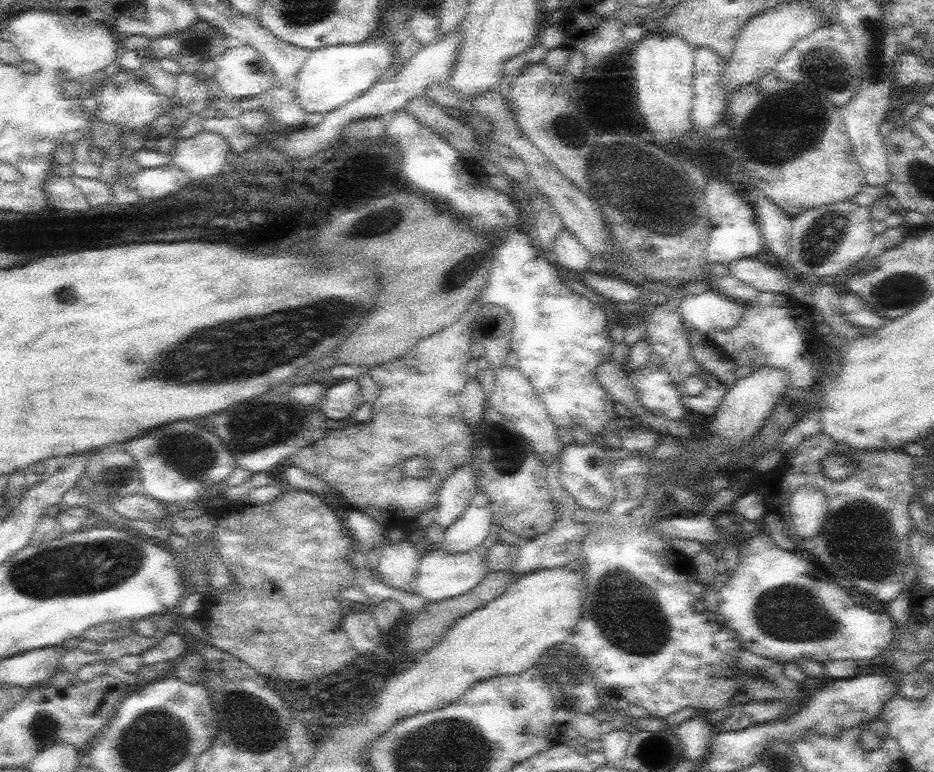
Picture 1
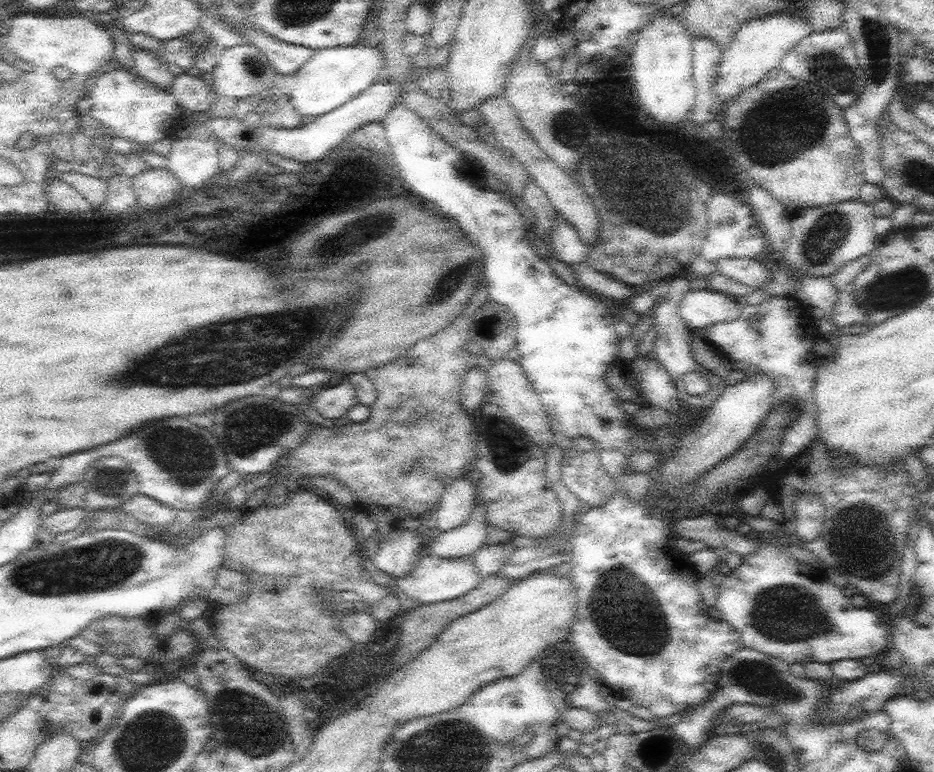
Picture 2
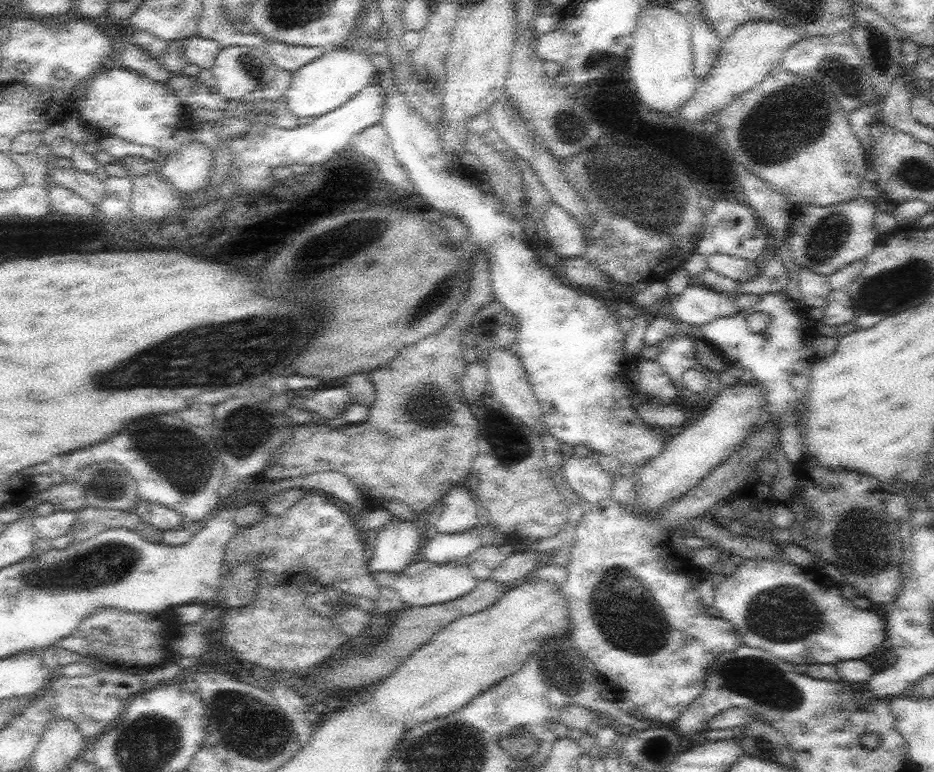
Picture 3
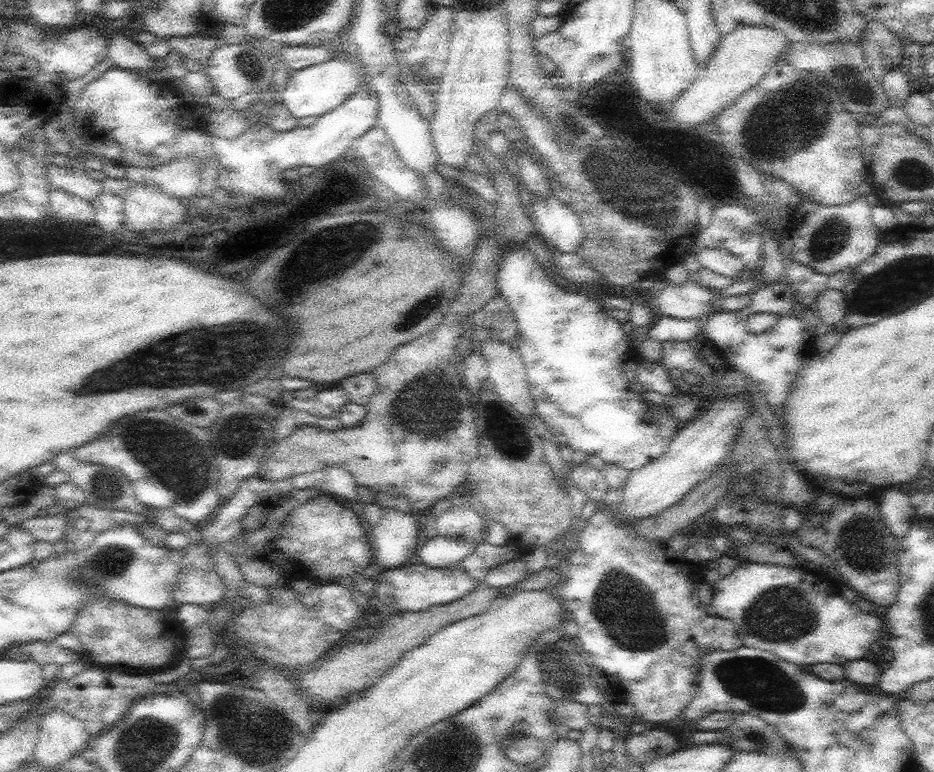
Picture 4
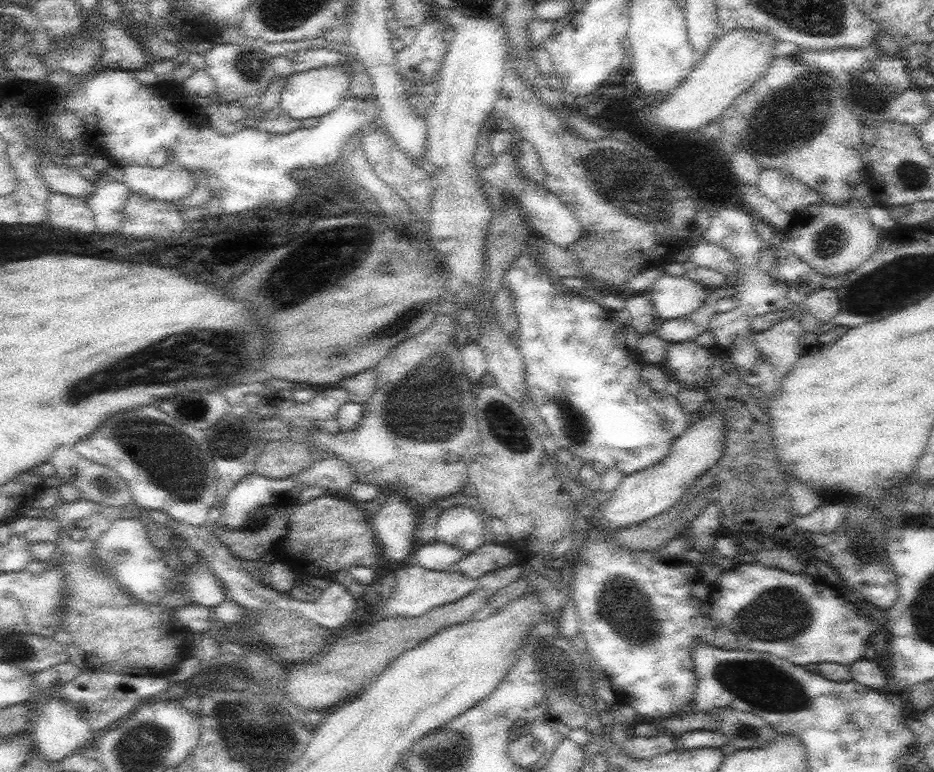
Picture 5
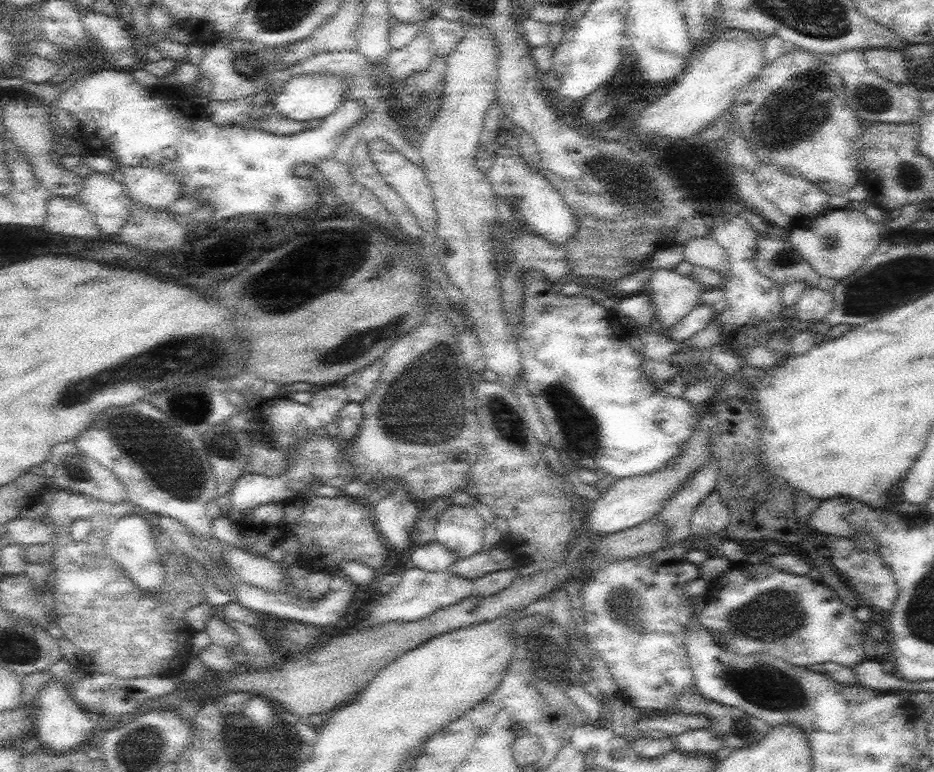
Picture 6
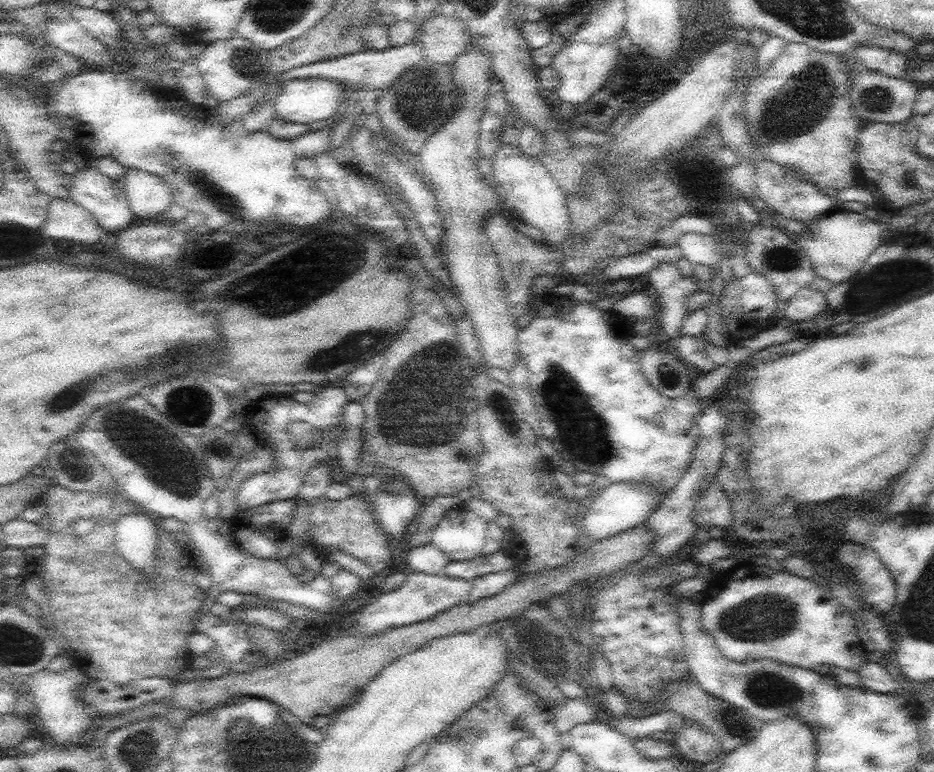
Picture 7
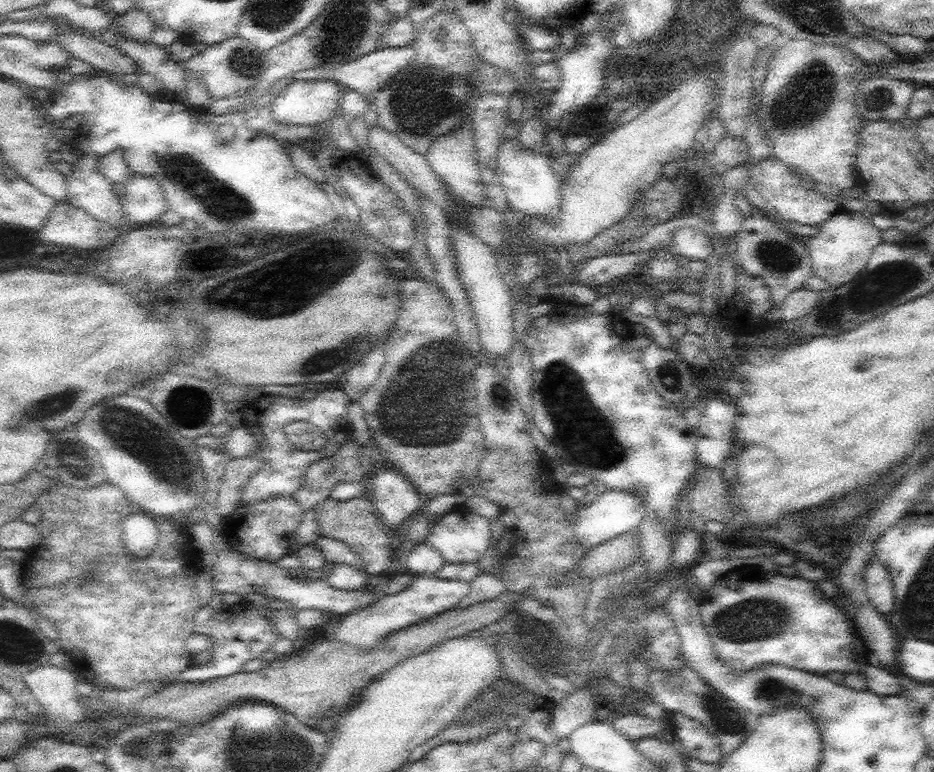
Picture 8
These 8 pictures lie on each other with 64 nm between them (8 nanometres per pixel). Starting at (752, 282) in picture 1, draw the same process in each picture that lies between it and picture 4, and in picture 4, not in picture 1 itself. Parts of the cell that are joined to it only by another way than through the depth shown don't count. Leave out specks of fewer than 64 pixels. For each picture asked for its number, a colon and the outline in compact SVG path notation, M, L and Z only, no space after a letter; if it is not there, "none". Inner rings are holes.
2: M717 258L711 262L713 268L727 276L727 278L733 278L735 282L739 284L745 284L745 286L753 286L753 288L759 288L767 282L767 268L755 260L747 260L747 258Z
3: M711 254L709 258L705 258L705 266L707 270L713 270L725 278L735 280L737 284L759 278L757 264L749 264L745 258L737 258L729 254Z
4: M709 246L709 248L703 248L699 252L693 252L693 256L695 256L695 262L701 264L701 268L707 268L715 274L729 278L729 280L745 270L743 264L741 264L741 258L737 258L731 252L721 250L721 248Z

